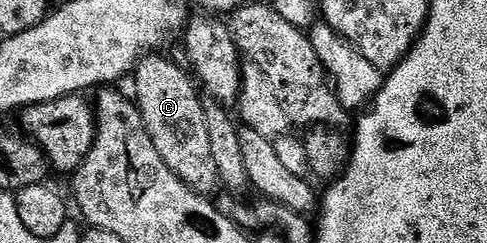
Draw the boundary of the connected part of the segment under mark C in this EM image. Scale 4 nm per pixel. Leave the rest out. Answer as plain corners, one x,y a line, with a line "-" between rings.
150,53
143,56
135,66
136,93
134,97
145,127
149,129
158,152
164,157
164,161
177,175
199,194
211,194
214,185
217,186
217,174
206,124
204,101
199,97
191,79
187,73
176,64
158,56
158,53

